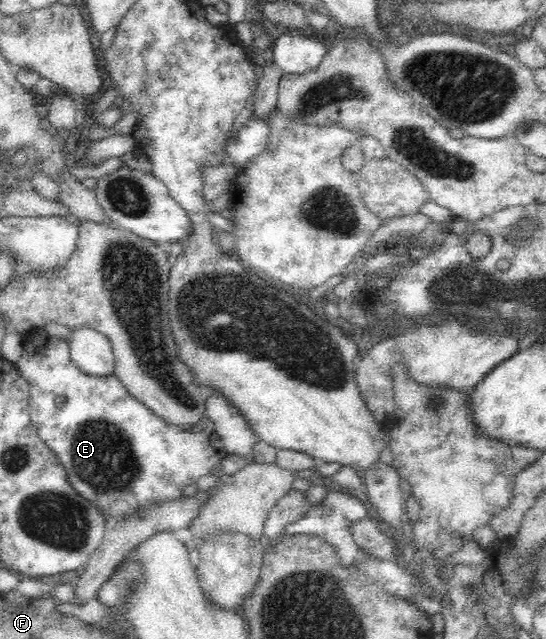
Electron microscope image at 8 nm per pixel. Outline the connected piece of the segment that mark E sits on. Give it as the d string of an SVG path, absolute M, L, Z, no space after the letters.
M44 327L29 330L22 338L23 352L21 358L16 362L16 366L28 382L27 406L31 426L37 429L39 439L42 439L59 458L61 465L63 465L67 472L67 477L71 485L74 486L74 490L78 490L78 493L82 494L85 498L93 499L95 503L99 503L99 507L103 507L103 511L106 512L108 520L112 518L114 521L119 521L124 515L129 515L132 511L151 503L152 500L155 500L155 503L159 503L160 500L163 499L175 499L176 495L183 494L184 487L196 485L200 477L212 475L211 473L215 468L219 465L221 467L221 462L228 453L224 450L221 439L219 439L219 436L215 433L211 419L203 419L198 424L198 429L195 429L193 434L188 434L187 429L181 429L179 426L167 424L163 418L156 415L144 402L141 402L127 390L127 387L116 374L95 375L83 372L70 357L69 343L63 338L49 335Z

